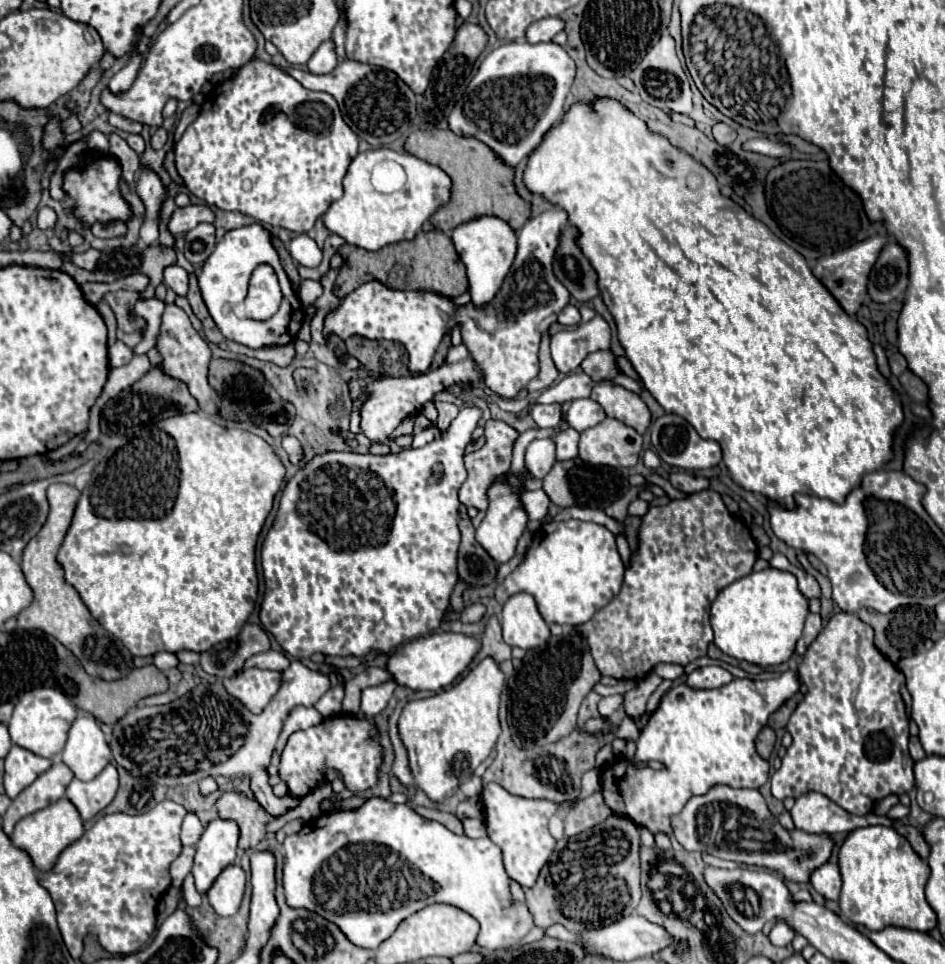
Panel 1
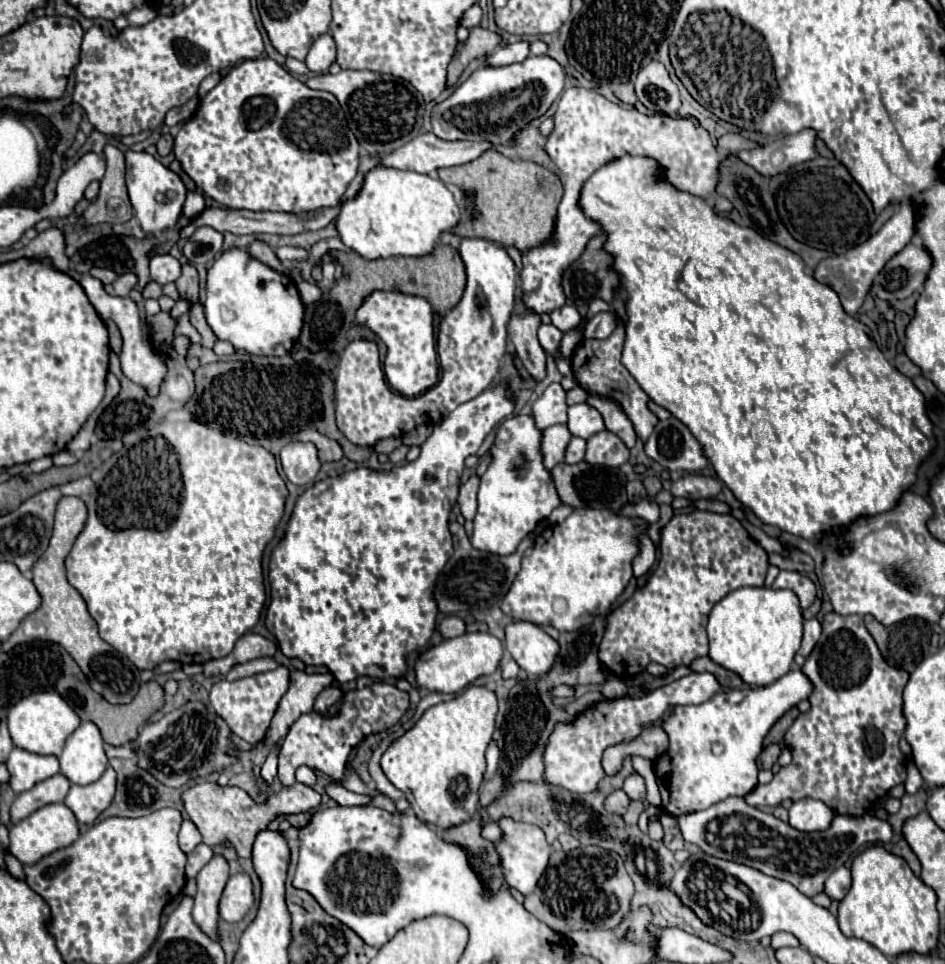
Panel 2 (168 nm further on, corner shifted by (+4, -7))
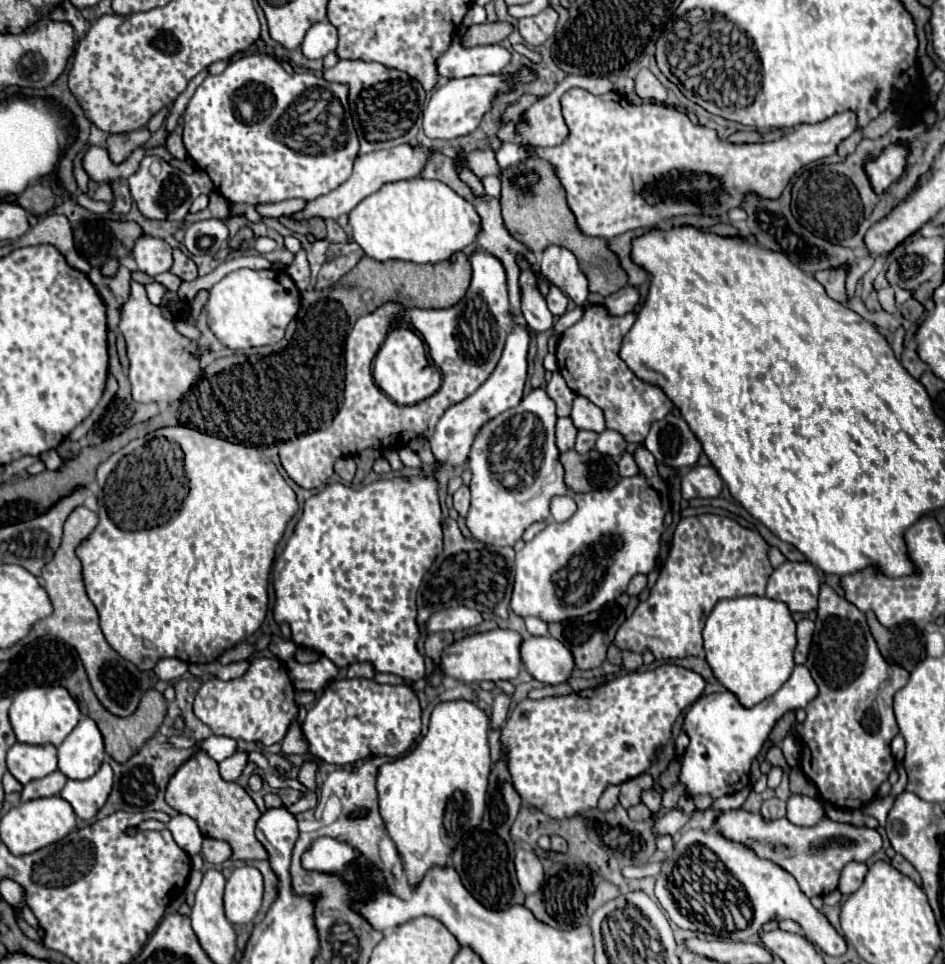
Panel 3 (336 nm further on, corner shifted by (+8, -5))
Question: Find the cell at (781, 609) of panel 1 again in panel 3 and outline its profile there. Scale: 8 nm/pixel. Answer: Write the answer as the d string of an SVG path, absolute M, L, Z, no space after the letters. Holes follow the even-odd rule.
M741 596L721 600L703 628L705 654L715 678L737 696L739 704L753 708L775 694L789 680L795 662L795 622L783 602L761 596Z

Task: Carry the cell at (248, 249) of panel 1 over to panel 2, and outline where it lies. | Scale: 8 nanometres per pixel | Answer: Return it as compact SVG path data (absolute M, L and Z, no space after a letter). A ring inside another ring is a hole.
M247 248L225 250L215 264L207 270L207 298L205 298L205 318L213 334L219 340L227 340L235 350L245 350L255 356L283 356L293 348L293 342L301 334L303 326L303 302L299 298L297 286L285 274L269 268L249 254Z

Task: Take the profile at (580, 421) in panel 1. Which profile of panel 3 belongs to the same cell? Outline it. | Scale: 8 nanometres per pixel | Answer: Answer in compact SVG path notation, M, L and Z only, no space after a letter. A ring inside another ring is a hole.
M577 396L573 400L573 412L571 420L579 430L593 430L593 432L603 432L605 430L605 416L601 408L597 408L591 400Z

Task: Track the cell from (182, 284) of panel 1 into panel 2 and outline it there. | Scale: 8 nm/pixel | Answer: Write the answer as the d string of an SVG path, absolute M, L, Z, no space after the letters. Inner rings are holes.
M165 254L165 256L151 258L151 278L157 284L165 286L169 282L175 282L179 276L181 276L181 264L173 256Z

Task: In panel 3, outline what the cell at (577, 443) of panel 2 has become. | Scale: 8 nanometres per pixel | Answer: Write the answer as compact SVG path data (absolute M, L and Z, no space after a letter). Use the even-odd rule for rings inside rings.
M579 430L579 434L577 434L577 442L575 442L575 450L579 452L579 454L585 454L585 452L589 452L593 446L595 446L595 442L597 442L597 432L589 432L589 430Z

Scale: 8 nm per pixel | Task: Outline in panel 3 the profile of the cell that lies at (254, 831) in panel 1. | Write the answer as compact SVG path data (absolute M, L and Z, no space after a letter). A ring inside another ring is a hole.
M197 750L171 778L165 790L165 802L181 814L197 820L203 836L225 840L233 848L233 860L267 860L263 844L255 838L255 824L259 808L253 798L237 782L225 782L219 774L217 762L203 750Z

